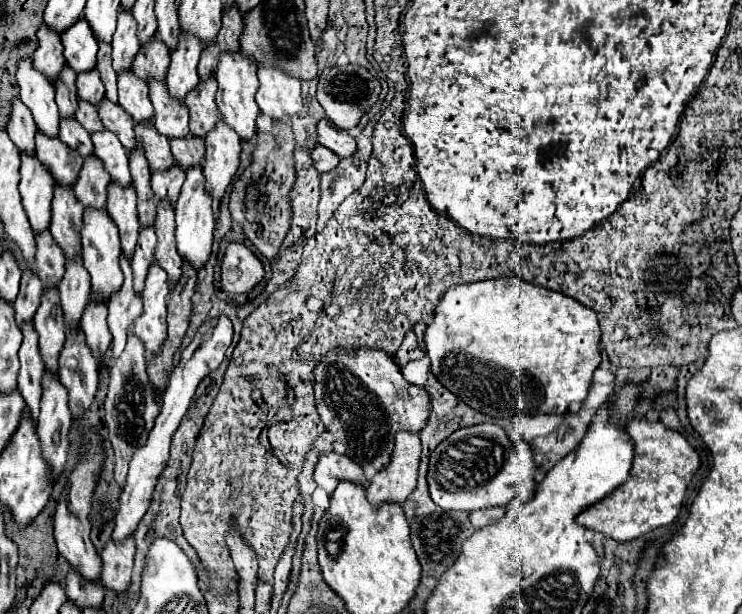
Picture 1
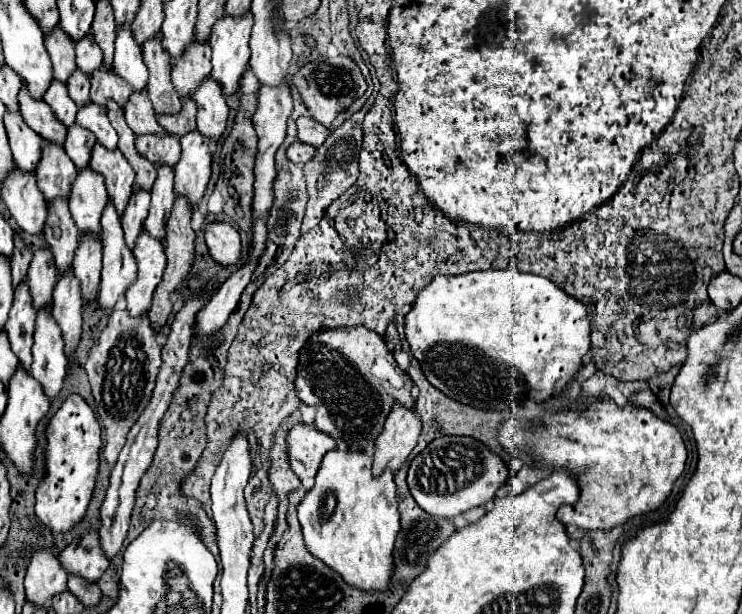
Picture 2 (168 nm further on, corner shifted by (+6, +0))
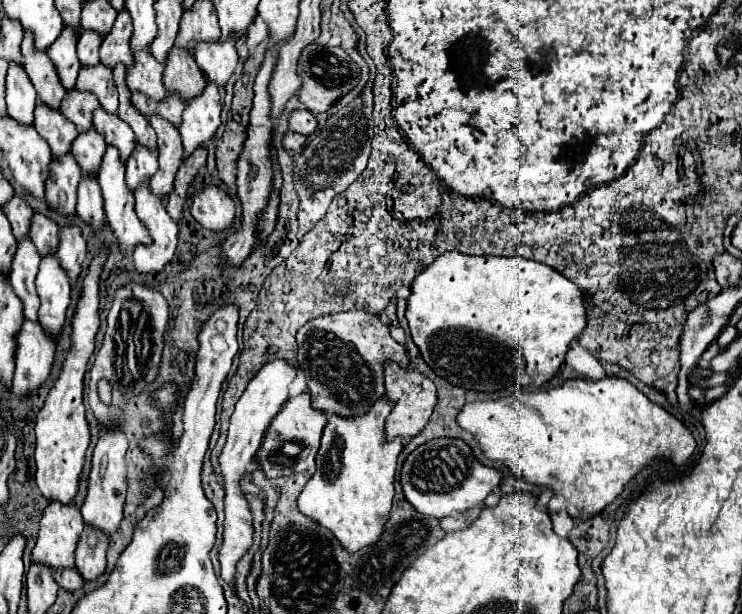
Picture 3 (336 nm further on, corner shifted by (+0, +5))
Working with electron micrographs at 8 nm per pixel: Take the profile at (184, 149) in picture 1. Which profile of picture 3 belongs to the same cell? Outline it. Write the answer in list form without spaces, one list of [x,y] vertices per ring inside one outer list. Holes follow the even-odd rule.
[[[176,47],[168,55],[162,83],[166,93],[182,93],[182,101],[198,97],[198,93],[202,93],[202,89],[206,87],[204,75],[198,69],[194,57]]]

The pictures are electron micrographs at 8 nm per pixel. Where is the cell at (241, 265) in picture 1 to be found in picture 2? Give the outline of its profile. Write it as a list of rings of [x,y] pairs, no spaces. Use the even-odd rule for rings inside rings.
[[[210,222],[204,226],[204,238],[212,258],[224,266],[240,262],[240,234],[226,222]]]

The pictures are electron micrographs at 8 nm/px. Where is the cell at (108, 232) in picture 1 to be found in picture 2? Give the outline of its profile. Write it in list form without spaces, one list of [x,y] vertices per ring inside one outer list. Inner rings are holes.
[[[90,166],[78,170],[70,190],[70,210],[80,230],[100,234],[100,214],[106,206],[106,200],[108,192],[104,186],[104,176]]]

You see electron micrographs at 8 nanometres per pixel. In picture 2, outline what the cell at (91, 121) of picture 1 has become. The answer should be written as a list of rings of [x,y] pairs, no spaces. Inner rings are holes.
[[[76,68],[68,78],[68,92],[76,104],[90,102],[90,78],[80,68]]]

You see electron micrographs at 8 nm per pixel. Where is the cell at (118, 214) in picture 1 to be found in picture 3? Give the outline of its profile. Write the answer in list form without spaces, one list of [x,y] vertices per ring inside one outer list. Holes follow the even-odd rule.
[[[104,109],[94,111],[94,129],[98,129],[98,133],[102,133],[106,145],[114,145],[120,151],[122,163],[126,165],[128,157],[134,151],[132,129],[118,115],[110,115]]]

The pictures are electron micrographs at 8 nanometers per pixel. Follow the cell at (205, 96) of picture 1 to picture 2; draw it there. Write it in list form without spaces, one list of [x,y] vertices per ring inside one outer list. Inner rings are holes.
[[[192,40],[184,54],[176,60],[176,64],[172,66],[172,84],[176,86],[178,94],[194,94],[196,86],[200,86],[200,78],[204,78],[204,74],[210,74],[210,58],[212,58],[212,48],[210,42],[204,40]]]

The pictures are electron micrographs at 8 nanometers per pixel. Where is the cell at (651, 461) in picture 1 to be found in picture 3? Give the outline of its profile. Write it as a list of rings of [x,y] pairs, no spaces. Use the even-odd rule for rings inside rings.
[[[606,377],[602,381],[572,379],[550,391],[516,391],[514,395],[496,401],[468,403],[460,411],[458,423],[462,429],[474,433],[488,459],[506,463],[516,477],[528,483],[552,489],[554,495],[548,503],[550,513],[566,511],[582,521],[600,515],[604,507],[610,505],[652,461],[670,459],[672,465],[680,467],[696,449],[692,433],[682,421],[652,403],[632,383],[618,377]]]

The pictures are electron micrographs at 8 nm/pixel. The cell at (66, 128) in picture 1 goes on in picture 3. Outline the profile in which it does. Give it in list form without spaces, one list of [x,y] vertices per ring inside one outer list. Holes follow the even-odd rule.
[[[62,29],[62,35],[58,37],[58,41],[48,49],[48,57],[54,61],[56,73],[66,91],[74,89],[76,77],[80,71],[80,61],[76,57],[76,43],[78,43],[78,37],[70,29]]]

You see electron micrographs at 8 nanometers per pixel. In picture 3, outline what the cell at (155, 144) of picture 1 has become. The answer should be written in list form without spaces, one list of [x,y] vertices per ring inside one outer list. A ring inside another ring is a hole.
[[[150,49],[134,53],[134,67],[128,71],[126,83],[130,91],[140,91],[154,101],[162,101],[166,91],[162,87],[164,67],[152,57]]]

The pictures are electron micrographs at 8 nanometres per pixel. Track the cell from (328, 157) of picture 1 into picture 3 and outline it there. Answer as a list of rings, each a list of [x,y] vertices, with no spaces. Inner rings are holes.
[[[288,131],[288,133],[284,135],[284,139],[282,139],[284,149],[286,149],[288,155],[292,155],[292,157],[300,155],[300,151],[304,149],[304,143],[306,143],[306,137],[300,135],[300,133],[292,133],[292,131]]]

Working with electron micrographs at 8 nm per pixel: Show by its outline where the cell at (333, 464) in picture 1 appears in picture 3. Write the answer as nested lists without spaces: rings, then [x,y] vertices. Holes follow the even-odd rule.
[[[308,391],[298,395],[298,397],[288,399],[286,405],[282,407],[282,411],[270,423],[266,437],[262,441],[262,447],[258,451],[258,459],[262,463],[264,473],[268,477],[284,477],[284,475],[292,475],[292,473],[312,469],[320,439],[322,439],[322,431],[326,427],[326,421],[328,421],[326,413],[312,409]]]

